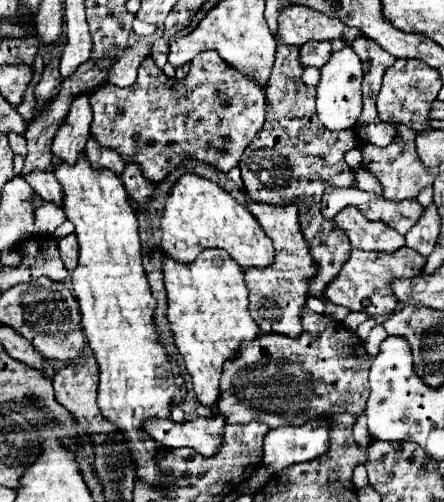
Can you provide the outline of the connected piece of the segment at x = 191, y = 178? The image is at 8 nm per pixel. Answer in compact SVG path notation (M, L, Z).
M185 173L175 183L161 219L165 253L179 263L193 263L197 255L209 247L229 251L231 259L237 261L239 267L245 271L251 267L265 269L273 263L273 243L261 231L261 225L253 219L253 215L217 183L195 173Z

